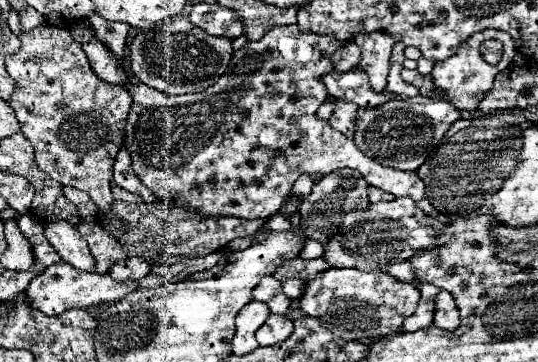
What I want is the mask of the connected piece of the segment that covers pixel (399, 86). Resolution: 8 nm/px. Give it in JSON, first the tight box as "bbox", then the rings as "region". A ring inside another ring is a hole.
{"bbox":[386,63,418,97],"region":[[[394,63],[390,67],[390,75],[388,75],[388,85],[386,89],[394,95],[400,95],[400,97],[416,97],[418,95],[418,89],[410,83],[406,83],[402,77],[400,77],[400,71],[402,71],[402,65]]]}

